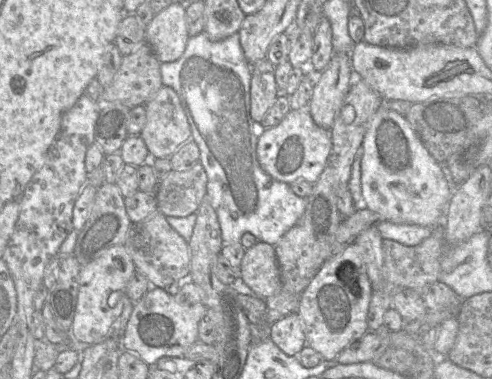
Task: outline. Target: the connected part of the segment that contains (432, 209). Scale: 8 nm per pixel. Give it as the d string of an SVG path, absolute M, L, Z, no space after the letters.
M383 104L369 119L361 147L361 190L367 208L386 221L434 228L453 194L451 180L405 117Z

